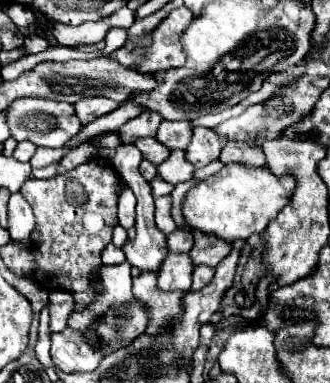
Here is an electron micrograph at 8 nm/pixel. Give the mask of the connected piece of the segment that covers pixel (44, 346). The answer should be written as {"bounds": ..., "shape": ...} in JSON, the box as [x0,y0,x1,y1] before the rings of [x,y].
{"bounds":[36,305,52,367],"shape":[[[46,305],[40,313],[40,329],[38,329],[38,343],[36,343],[36,357],[44,367],[52,365],[52,359],[50,359],[52,331],[48,331],[48,321],[50,321],[50,315]]]}

